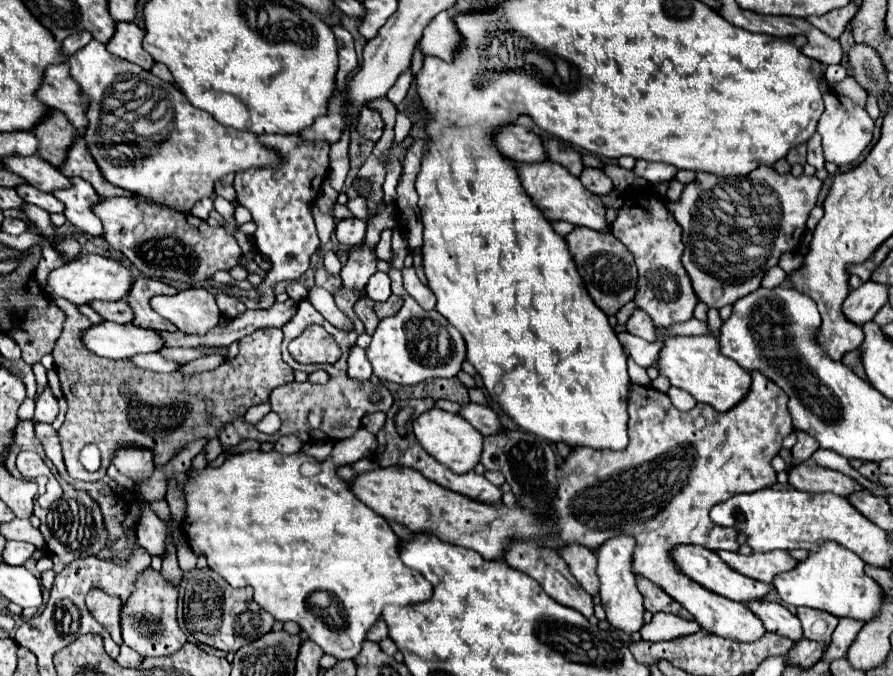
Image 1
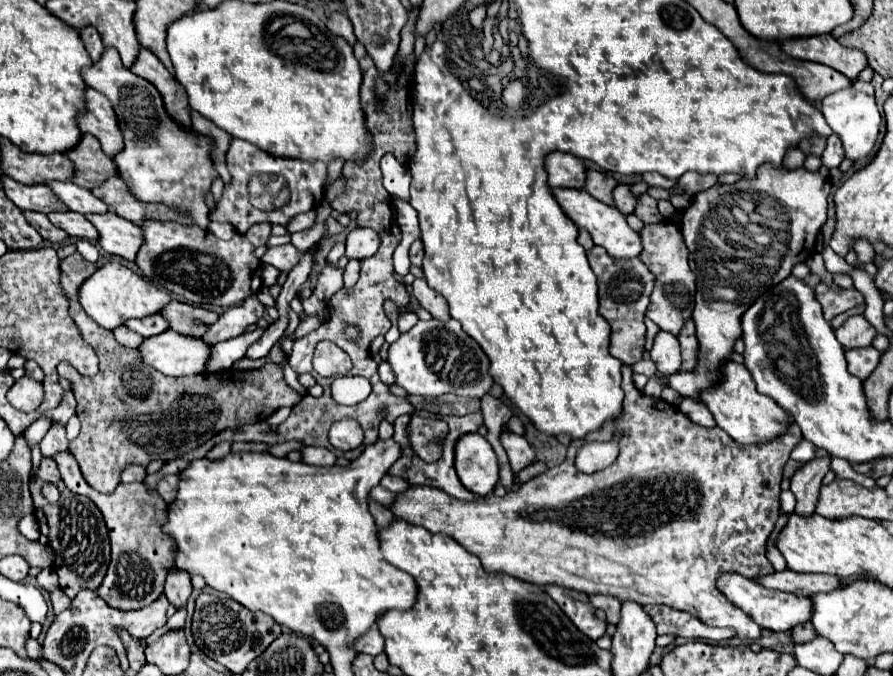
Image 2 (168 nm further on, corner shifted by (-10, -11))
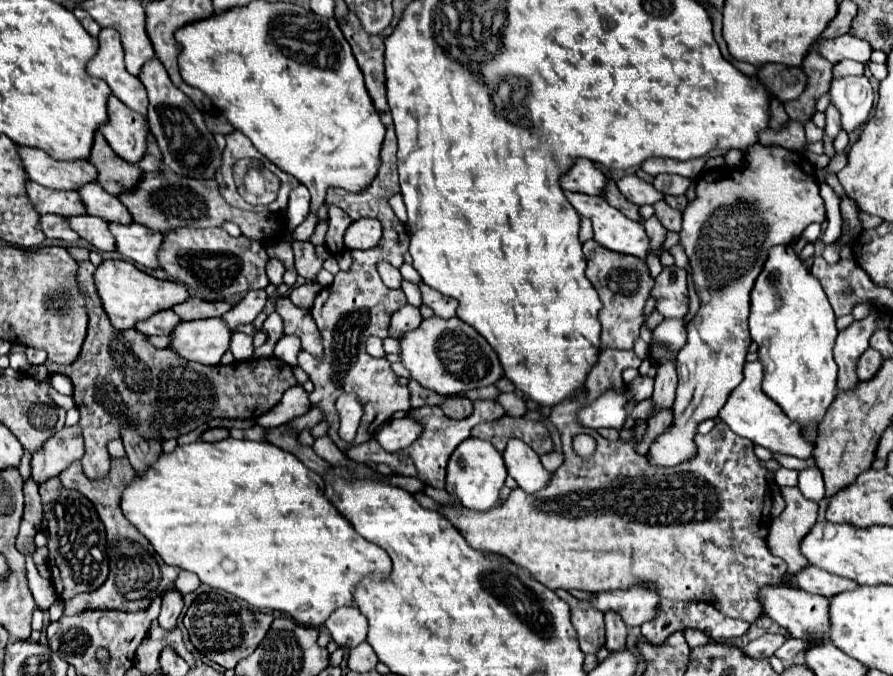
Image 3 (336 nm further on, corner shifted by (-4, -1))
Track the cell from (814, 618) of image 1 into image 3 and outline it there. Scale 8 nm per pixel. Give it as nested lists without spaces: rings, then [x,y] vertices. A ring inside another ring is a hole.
[[[766,633],[762,635],[760,639],[748,643],[746,647],[742,647],[742,651],[752,657],[752,659],[768,659],[770,655],[774,655],[774,651],[784,643],[786,639],[782,635],[772,635],[772,633]]]

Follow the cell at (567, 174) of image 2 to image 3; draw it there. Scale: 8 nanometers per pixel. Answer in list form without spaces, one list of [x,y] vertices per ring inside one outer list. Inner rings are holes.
[[[578,159],[576,165],[560,179],[562,189],[586,193],[586,195],[602,195],[608,185],[608,177],[596,169],[596,165],[588,159]]]

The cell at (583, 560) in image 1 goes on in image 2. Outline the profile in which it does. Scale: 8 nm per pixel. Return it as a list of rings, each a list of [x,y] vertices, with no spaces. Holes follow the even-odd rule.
[[[590,595],[590,603],[594,607],[604,609],[610,623],[614,623],[614,625],[618,623],[618,619],[620,619],[618,617],[620,615],[620,599],[618,597],[614,597],[614,595]]]

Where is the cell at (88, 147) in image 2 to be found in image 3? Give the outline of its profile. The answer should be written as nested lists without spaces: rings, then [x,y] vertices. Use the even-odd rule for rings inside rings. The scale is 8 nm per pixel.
[[[98,133],[94,143],[94,153],[90,157],[90,163],[98,169],[98,183],[102,189],[112,193],[114,197],[122,193],[134,191],[138,181],[144,177],[144,171],[138,165],[126,163],[122,157],[118,157],[102,133]]]

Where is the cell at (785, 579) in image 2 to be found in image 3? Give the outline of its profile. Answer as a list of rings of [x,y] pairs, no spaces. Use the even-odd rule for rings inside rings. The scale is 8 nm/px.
[[[812,565],[802,569],[798,575],[794,575],[792,581],[796,583],[796,587],[800,587],[804,591],[824,595],[824,597],[834,597],[838,593],[852,591],[852,589],[858,587],[856,581],[832,575],[832,573],[828,573],[828,571],[820,569],[820,567],[812,567]]]

